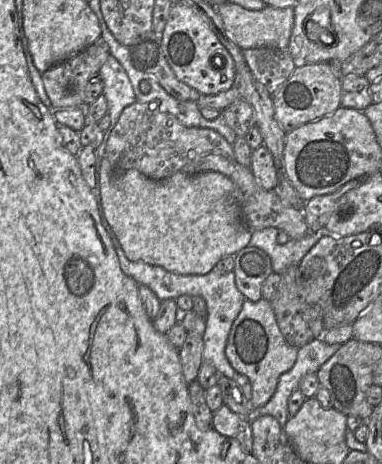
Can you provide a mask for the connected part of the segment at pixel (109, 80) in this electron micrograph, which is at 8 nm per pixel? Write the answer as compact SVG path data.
M110 54L98 73L103 81L102 95L107 101L107 113L110 117L110 126L104 131L104 136L100 146L95 150L97 169L105 153L106 144L110 134L115 127L122 111L129 105L136 102L136 96L129 77L119 63L119 61Z

